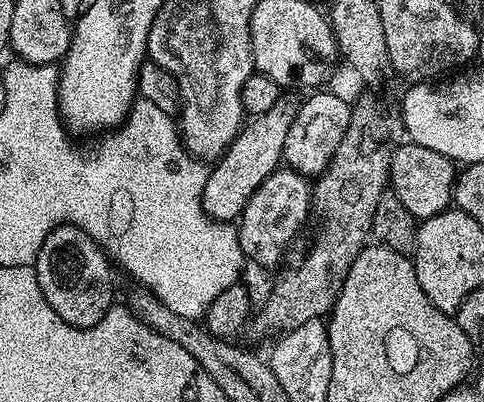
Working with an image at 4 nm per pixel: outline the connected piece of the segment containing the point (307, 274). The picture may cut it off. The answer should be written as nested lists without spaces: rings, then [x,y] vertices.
[[[367,94],[371,95],[363,95],[359,100],[354,100],[349,126],[345,128],[345,137],[341,137],[341,145],[337,145],[326,171],[314,180],[313,207],[317,215],[323,218],[323,224],[319,227],[319,236],[316,237],[311,252],[296,267],[284,266],[278,272],[280,275],[276,277],[275,284],[271,287],[271,296],[268,297],[267,304],[260,311],[258,308],[257,314],[250,320],[250,330],[255,330],[259,335],[271,335],[274,331],[286,333],[297,329],[305,321],[330,316],[331,306],[341,293],[347,270],[372,238],[373,213],[377,213],[377,201],[381,201],[381,197],[388,190],[391,158],[396,147],[404,142],[405,135],[400,112],[396,108],[394,111],[393,108],[386,107],[375,96],[378,94]]]

